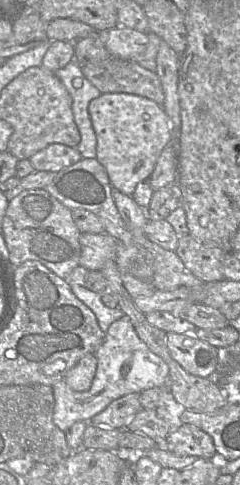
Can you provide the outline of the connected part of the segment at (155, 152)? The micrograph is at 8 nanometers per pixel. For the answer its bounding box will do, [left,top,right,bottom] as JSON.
[88,93,172,196]

